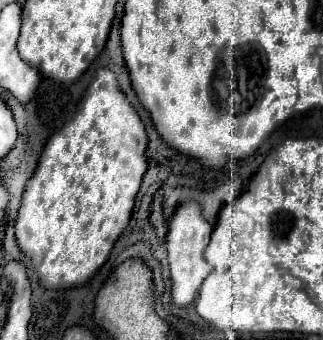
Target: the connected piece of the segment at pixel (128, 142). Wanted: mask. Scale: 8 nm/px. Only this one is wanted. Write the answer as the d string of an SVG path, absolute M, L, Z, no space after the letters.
M100 68L96 78L78 102L76 114L48 138L34 176L26 184L22 206L16 218L16 240L20 250L30 256L40 284L44 288L72 288L90 280L96 270L108 260L108 254L118 236L128 226L136 194L146 174L146 132L140 116L122 94L116 74L110 68Z

